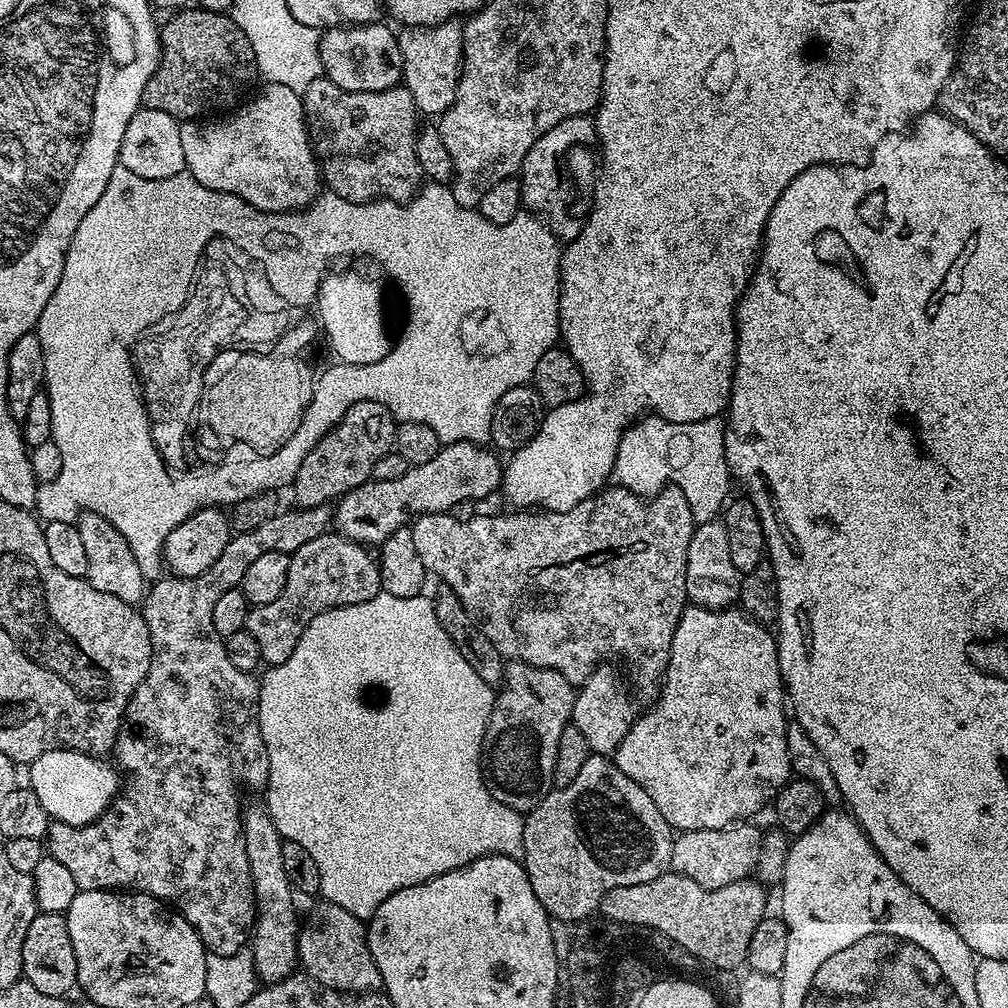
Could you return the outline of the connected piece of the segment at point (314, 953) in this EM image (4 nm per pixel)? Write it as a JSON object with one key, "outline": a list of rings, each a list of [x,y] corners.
{"outline":[[[321,903],[313,928],[301,927],[296,942],[298,964],[307,975],[335,992],[359,994],[375,992],[381,987],[380,971],[368,949],[365,921],[337,904]]]}

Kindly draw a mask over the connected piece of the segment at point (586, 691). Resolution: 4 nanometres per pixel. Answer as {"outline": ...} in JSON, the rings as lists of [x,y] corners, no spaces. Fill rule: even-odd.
{"outline":[[[601,663],[579,685],[570,724],[571,727],[582,730],[582,738],[586,738],[589,753],[611,757],[618,750],[622,738],[626,738],[626,734],[632,729],[634,711],[632,712],[632,700],[628,697],[619,674],[608,664],[611,663]]]}

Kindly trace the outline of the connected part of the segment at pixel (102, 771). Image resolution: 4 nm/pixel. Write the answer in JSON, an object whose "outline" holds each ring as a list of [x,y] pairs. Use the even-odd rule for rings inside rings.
{"outline":[[[69,748],[46,750],[46,754],[32,761],[27,769],[27,783],[32,792],[38,794],[38,802],[42,802],[42,810],[46,810],[48,817],[61,824],[80,828],[98,819],[121,791],[121,773],[106,761],[99,756],[89,756],[87,752]]]}

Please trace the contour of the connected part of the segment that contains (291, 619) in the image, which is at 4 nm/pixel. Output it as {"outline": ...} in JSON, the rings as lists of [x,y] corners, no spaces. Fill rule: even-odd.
{"outline":[[[335,530],[298,546],[290,554],[290,570],[286,573],[286,586],[274,602],[249,607],[247,632],[254,634],[258,650],[262,650],[265,665],[281,664],[294,654],[306,626],[318,614],[347,604],[370,602],[381,592],[380,565],[363,544],[355,544]]]}

